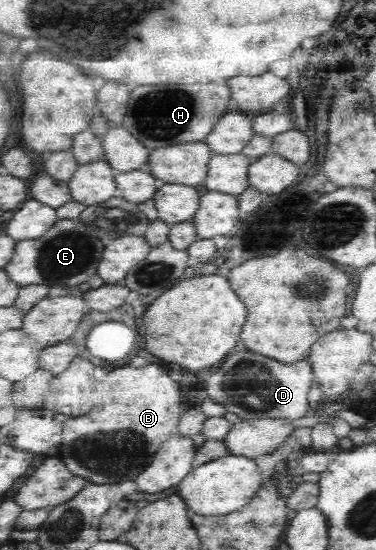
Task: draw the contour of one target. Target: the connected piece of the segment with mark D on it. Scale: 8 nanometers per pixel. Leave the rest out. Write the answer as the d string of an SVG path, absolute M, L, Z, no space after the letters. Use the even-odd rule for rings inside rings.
M240 350L230 354L222 366L210 374L206 382L206 392L213 401L224 405L226 410L234 413L242 421L286 417L300 419L306 417L310 402L308 392L312 390L315 380L313 366L308 358L300 358L296 362L280 362L276 358L264 356L254 350ZM236 368L246 368L236 378Z

